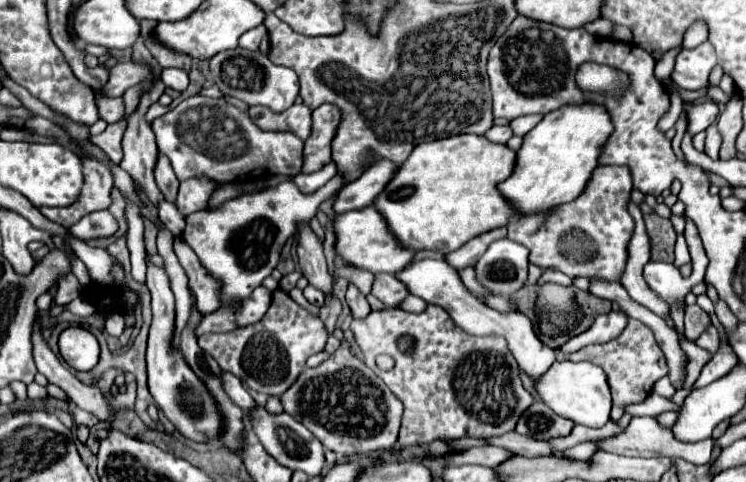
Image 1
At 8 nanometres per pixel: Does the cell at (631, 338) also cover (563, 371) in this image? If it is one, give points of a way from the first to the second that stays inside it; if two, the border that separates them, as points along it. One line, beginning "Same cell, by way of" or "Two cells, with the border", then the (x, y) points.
Two cells, with the border (556, 361), (589, 361), (593, 364), (596, 364), (597, 366), (600, 366), (605, 371), (612, 394), (612, 410), (610, 413), (610, 421)

